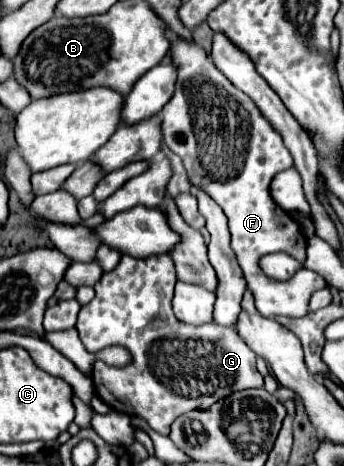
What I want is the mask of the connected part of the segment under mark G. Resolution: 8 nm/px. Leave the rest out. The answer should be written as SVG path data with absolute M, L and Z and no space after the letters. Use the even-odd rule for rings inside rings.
M169 254L149 256L145 260L133 260L133 256L123 256L119 266L107 272L95 284L95 298L81 308L77 320L77 330L87 350L99 352L107 346L123 346L131 354L131 362L121 368L109 366L101 360L95 362L93 368L95 394L103 402L107 402L115 412L145 418L147 424L163 436L169 434L169 426L177 416L197 408L209 408L217 400L237 390L263 386L263 376L255 368L253 350L241 340L241 336L233 328L219 328L217 322L213 320L209 324L189 326L181 324L175 318L171 310L175 276L177 276L175 264Z

